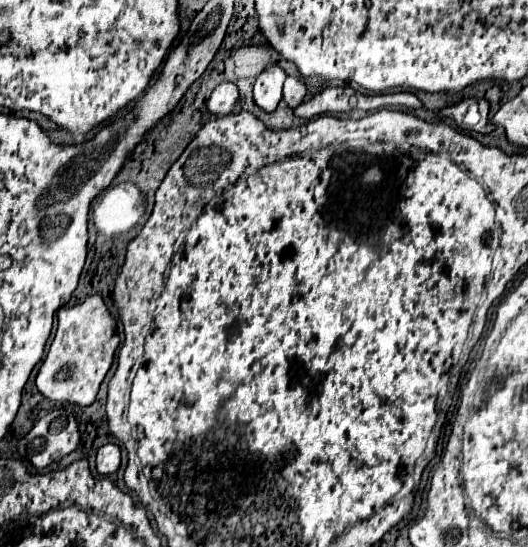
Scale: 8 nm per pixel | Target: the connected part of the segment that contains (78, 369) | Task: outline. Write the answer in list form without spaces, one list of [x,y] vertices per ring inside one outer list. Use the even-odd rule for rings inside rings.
[[[88,293],[86,299],[74,307],[62,307],[58,311],[58,329],[50,351],[36,375],[36,389],[54,403],[76,403],[88,407],[98,395],[98,387],[112,367],[114,353],[118,349],[116,321],[108,311],[102,293]]]

